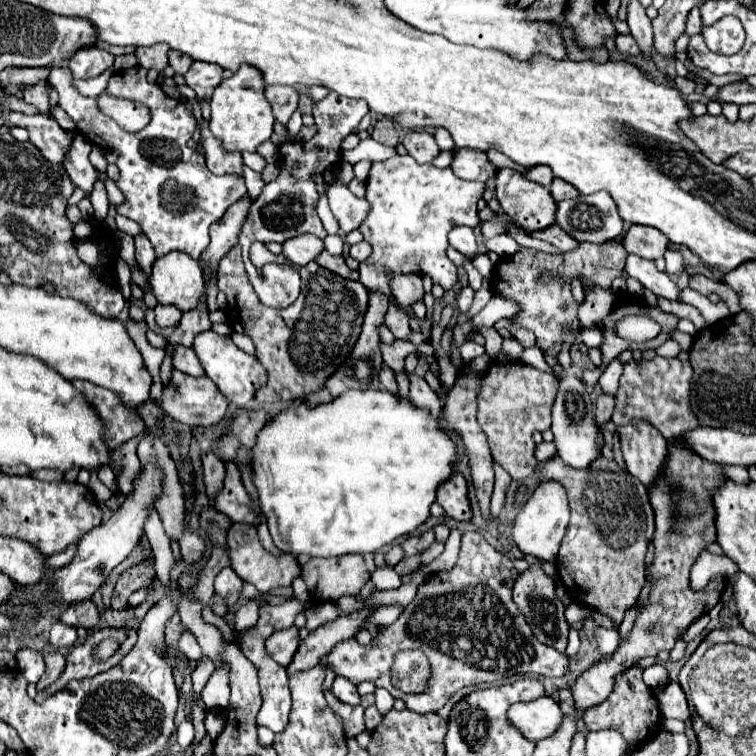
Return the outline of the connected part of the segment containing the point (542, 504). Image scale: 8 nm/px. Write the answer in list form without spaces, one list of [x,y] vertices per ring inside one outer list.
[[[543,483],[543,487],[539,487],[539,491],[535,491],[529,497],[525,507],[515,517],[511,541],[527,555],[539,557],[543,561],[555,561],[567,523],[569,523],[569,507],[563,487],[559,487],[559,483]]]

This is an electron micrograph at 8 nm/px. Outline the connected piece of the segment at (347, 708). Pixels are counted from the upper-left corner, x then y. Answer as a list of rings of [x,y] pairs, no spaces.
[[[331,691],[325,693],[325,699],[327,699],[327,705],[331,707],[331,711],[337,717],[341,717],[343,729],[345,729],[345,737],[357,737],[361,731],[365,731],[363,707],[361,705],[345,705],[345,703],[337,701]]]

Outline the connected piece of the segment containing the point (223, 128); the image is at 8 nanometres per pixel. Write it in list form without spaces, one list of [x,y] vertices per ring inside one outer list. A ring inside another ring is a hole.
[[[241,65],[237,73],[223,79],[211,95],[211,131],[223,141],[227,151],[255,151],[265,139],[273,135],[273,109],[265,97],[265,79],[253,65]]]

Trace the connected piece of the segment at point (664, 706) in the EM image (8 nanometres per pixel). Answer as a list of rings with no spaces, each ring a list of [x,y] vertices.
[[[671,681],[665,687],[665,691],[657,697],[657,703],[659,703],[659,711],[663,717],[673,717],[681,721],[687,721],[691,717],[685,693],[677,681]]]

